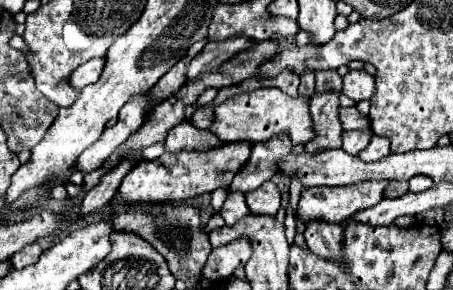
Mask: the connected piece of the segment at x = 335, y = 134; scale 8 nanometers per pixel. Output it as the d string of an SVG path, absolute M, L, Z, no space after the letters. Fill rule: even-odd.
M313 92L311 96L311 118L317 130L317 138L311 140L305 150L317 152L325 148L339 148L343 128L339 124L339 94L341 92Z

